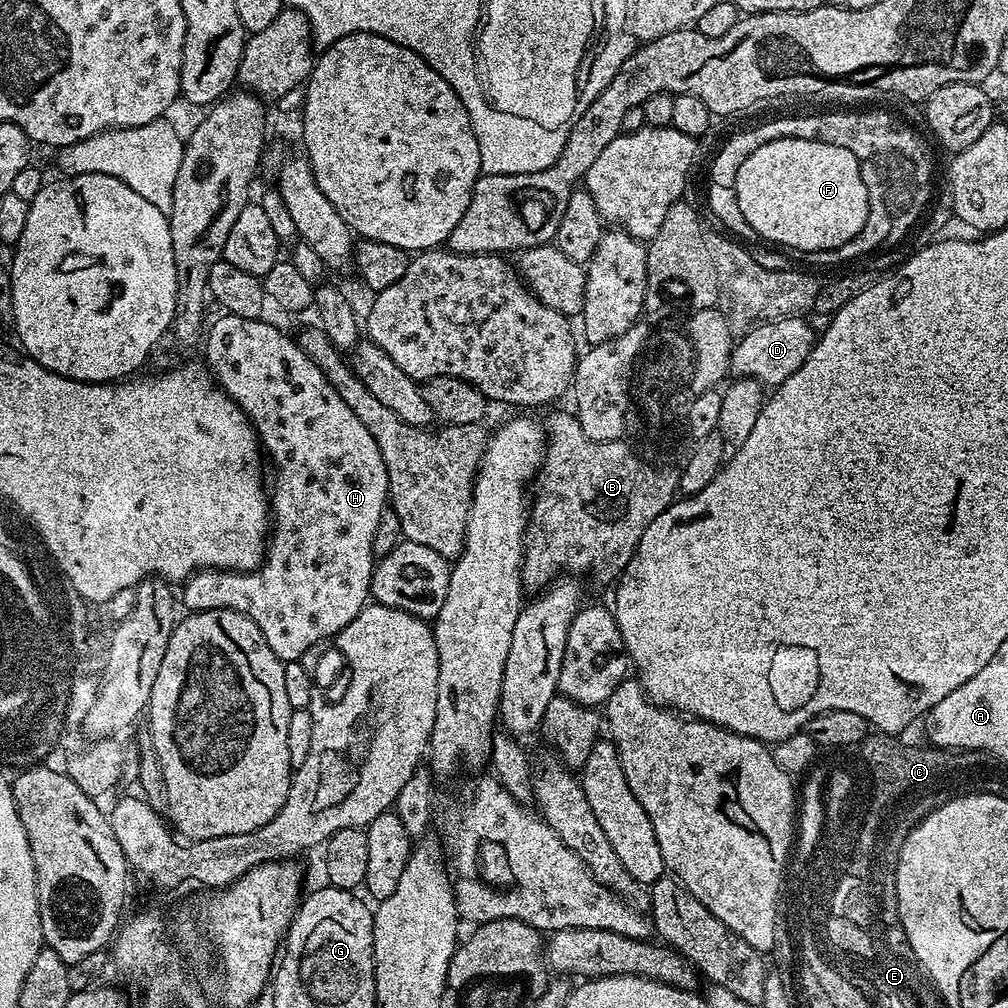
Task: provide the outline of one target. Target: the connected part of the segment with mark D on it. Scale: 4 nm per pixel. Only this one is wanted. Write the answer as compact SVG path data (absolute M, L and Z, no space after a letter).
M799 316L758 323L749 327L740 337L732 349L731 371L737 372L735 375L740 378L751 377L761 386L775 386L786 382L786 378L790 378L790 374L794 374L794 370L798 370L802 362L806 362L812 345L818 339L807 319Z

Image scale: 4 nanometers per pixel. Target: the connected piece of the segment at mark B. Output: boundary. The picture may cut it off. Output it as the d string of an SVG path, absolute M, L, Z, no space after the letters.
M571 411L568 412L556 412L549 418L548 422L546 420L544 460L534 480L534 499L530 504L528 531L524 541L524 567L520 570L520 583L532 594L539 593L541 590L547 588L561 573L580 574L576 572L589 572L598 583L610 583L609 585L611 585L619 577L620 573L623 572L625 566L628 565L633 554L635 554L642 534L646 534L646 526L650 526L650 522L654 522L654 518L658 518L658 514L662 514L662 510L666 510L674 503L674 496L671 496L671 493L675 493L678 488L673 483L673 475L669 475L668 472L654 472L651 468L640 464L639 460L632 459L632 456L629 455L626 442L623 442L621 439L595 440L594 438L586 438L586 434L582 434L582 426L579 419Z

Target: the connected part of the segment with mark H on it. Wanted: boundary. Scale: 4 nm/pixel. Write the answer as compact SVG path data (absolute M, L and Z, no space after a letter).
M220 314L220 317L216 321L209 323L206 328L206 335L202 340L202 349L204 348L203 359L206 361L206 367L209 372L212 373L212 379L220 385L220 389L226 393L233 402L240 407L246 414L246 418L252 423L252 429L256 432L256 439L263 451L272 459L272 468L276 473L271 473L270 484L272 484L276 489L271 489L270 492L270 535L266 540L266 555L260 562L259 568L255 572L229 572L227 570L197 570L188 577L187 580L183 581L182 588L184 588L184 600L182 596L182 604L188 607L188 610L192 612L205 612L206 610L214 610L215 608L233 608L236 612L241 612L246 614L246 618L250 618L254 622L254 626L258 626L258 630L262 630L262 638L266 638L266 646L270 646L270 650L274 650L274 654L278 659L282 661L298 660L302 658L302 654L306 650L310 650L310 646L314 646L318 642L323 640L331 641L342 629L344 629L347 624L354 622L354 618L364 609L365 605L369 603L370 600L370 590L371 590L371 578L372 570L374 565L374 557L372 554L372 543L374 542L374 530L378 530L378 522L382 518L382 514L386 510L386 505L389 503L388 499L388 475L386 474L386 466L382 462L382 450L378 450L378 442L374 442L374 437L371 436L370 430L366 430L366 426L362 426L361 420L358 418L358 414L354 414L354 410L350 410L350 406L346 406L346 402L342 402L342 398L338 398L338 390L334 390L334 386L330 386L330 382L326 382L326 374L322 374L322 370L318 370L318 366L314 366L314 362L310 362L310 358L306 353L301 350L299 343L295 339L292 340L283 332L280 328L275 328L272 324L267 324L267 319L261 318L255 320L254 318L238 318L237 316L230 316L227 314Z

